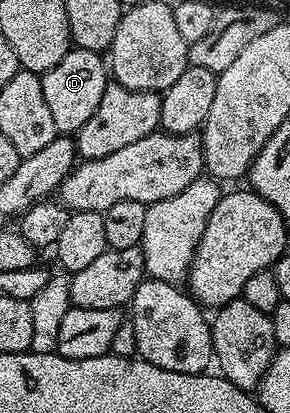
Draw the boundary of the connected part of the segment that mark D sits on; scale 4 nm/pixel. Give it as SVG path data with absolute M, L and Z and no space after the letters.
M73 46L66 57L54 65L54 69L40 75L40 80L57 132L75 133L82 129L82 125L86 125L86 121L90 121L90 113L94 113L94 109L98 109L102 102L102 93L106 93L110 82L110 71L101 52Z

